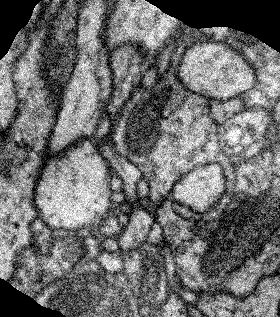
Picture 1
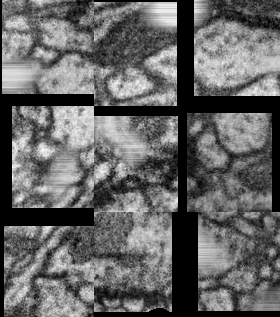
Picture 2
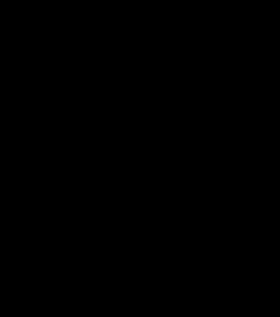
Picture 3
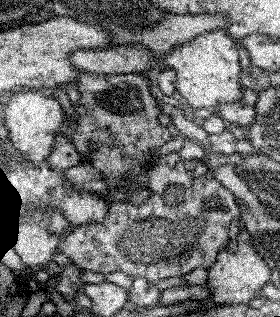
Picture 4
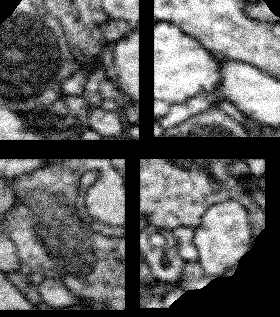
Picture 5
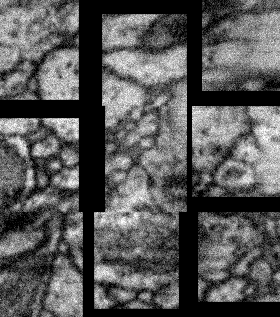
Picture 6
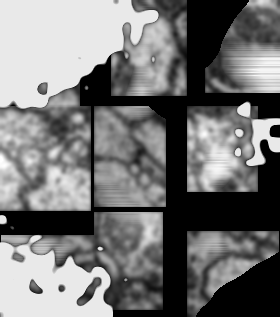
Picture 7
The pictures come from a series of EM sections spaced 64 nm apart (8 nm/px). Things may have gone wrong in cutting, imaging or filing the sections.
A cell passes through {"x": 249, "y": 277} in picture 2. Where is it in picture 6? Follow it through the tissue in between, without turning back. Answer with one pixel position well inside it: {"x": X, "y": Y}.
{"x": 261, "y": 269}

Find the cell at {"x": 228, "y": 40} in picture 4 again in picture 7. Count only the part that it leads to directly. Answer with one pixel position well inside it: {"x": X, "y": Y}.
{"x": 67, "y": 204}

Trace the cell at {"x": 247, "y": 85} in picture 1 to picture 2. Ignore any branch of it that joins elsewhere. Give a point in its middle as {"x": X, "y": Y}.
{"x": 243, "y": 127}

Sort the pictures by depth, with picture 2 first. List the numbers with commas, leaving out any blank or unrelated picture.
2, 4, 6, 1, 5, 7

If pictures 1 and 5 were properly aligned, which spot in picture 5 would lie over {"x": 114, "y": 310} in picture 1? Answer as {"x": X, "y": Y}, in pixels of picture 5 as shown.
{"x": 20, "y": 81}

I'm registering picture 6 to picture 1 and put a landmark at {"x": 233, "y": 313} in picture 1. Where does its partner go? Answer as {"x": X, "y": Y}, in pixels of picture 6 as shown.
{"x": 71, "y": 286}

